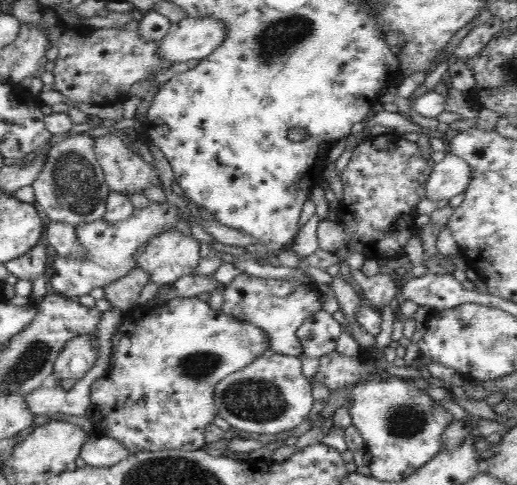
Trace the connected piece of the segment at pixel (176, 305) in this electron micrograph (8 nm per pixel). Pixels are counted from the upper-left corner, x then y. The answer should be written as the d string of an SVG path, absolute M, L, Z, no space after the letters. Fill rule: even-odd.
M173 298L163 306L147 307L137 306L137 308L129 309L124 312L123 322L120 328L117 328L113 338L111 338L113 356L110 358L108 369L103 376L97 378L90 386L91 403L95 405L95 409L101 411L101 418L99 424L95 426L95 434L106 436L107 438L114 438L124 445L127 450L131 452L143 451L158 451L169 449L181 449L186 451L194 451L203 448L207 443L205 440L205 429L213 422L217 416L217 407L213 403L213 391L215 385L222 381L223 378L228 377L229 374L236 373L238 370L244 369L245 366L251 364L257 357L266 354L267 350L271 349L271 341L261 331L258 326L253 325L243 319L237 319L233 316L222 314L220 311L213 310L208 303L201 302L199 298Z

